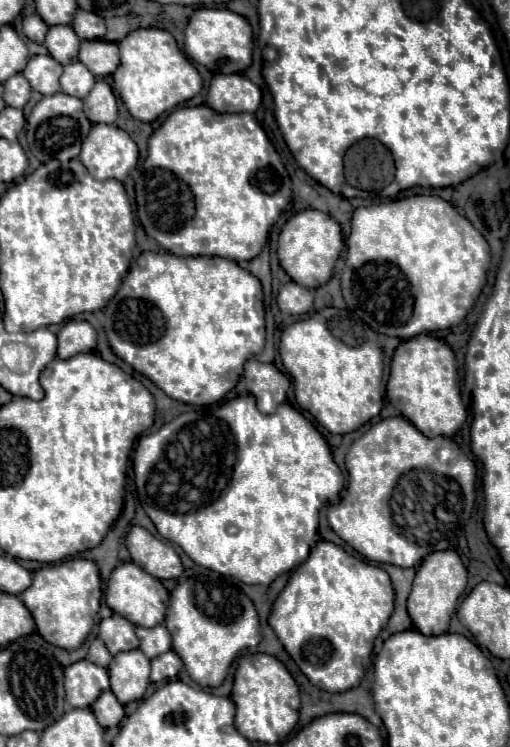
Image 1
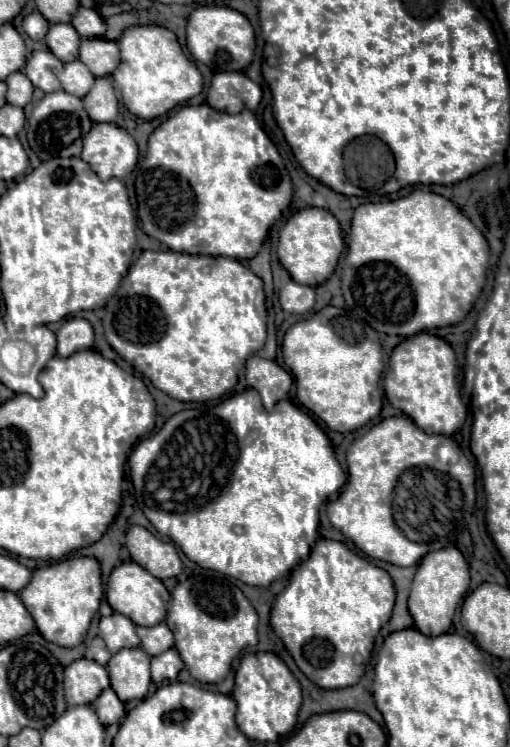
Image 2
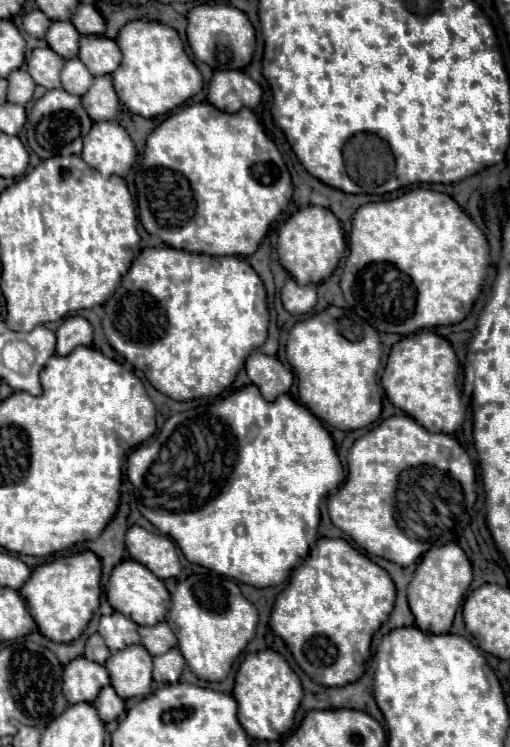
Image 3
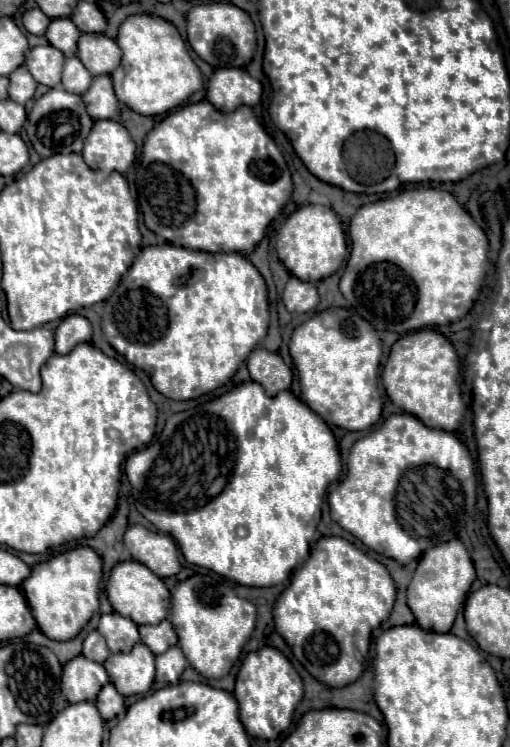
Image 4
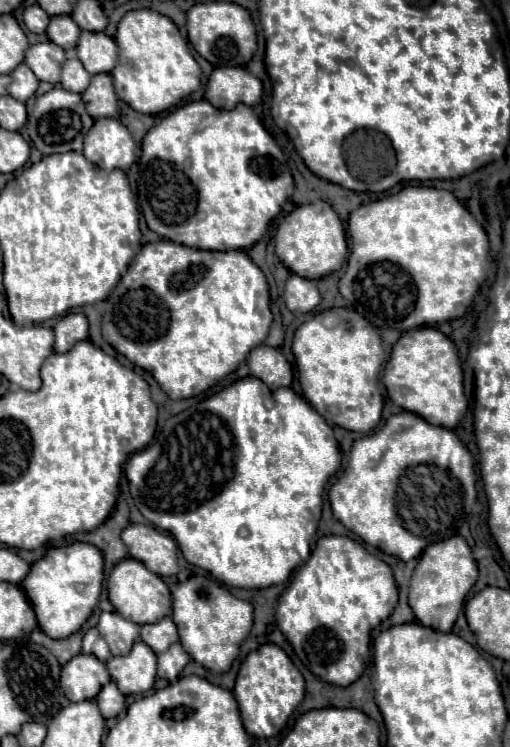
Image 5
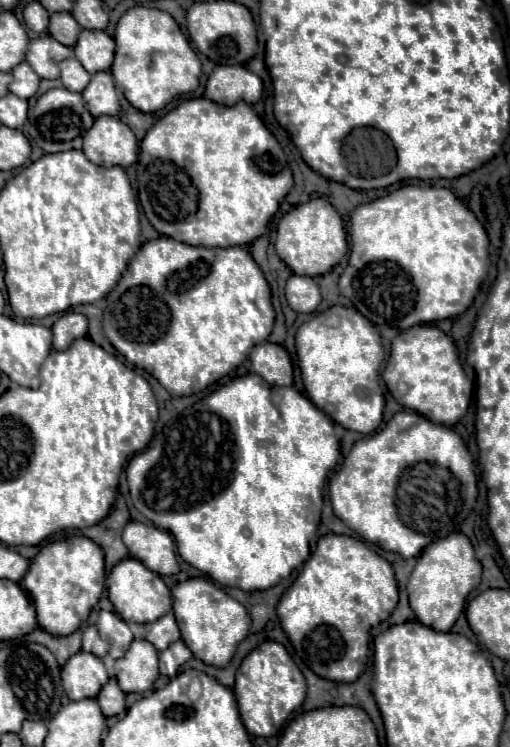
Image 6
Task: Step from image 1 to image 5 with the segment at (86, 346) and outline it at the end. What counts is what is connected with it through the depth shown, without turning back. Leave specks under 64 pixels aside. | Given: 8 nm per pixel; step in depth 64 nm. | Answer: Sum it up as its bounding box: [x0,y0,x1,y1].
[54,314,88,352]

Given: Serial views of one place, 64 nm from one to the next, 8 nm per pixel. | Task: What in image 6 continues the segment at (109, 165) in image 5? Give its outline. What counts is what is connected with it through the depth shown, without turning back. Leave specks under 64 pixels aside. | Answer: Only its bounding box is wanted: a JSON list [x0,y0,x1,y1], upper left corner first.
[84,116,138,168]

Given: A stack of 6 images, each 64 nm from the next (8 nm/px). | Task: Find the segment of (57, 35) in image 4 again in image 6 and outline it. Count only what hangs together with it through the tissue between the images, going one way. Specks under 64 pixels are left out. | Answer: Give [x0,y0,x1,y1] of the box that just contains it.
[48,12,82,48]

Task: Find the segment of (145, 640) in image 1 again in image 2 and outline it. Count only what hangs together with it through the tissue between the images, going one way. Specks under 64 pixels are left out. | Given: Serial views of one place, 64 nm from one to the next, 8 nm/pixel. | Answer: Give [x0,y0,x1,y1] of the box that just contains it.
[136,622,174,656]

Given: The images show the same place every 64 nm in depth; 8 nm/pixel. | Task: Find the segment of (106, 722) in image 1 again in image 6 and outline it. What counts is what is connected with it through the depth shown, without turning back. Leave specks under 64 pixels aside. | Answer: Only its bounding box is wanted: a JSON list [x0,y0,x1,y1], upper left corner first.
[96,678,126,718]

